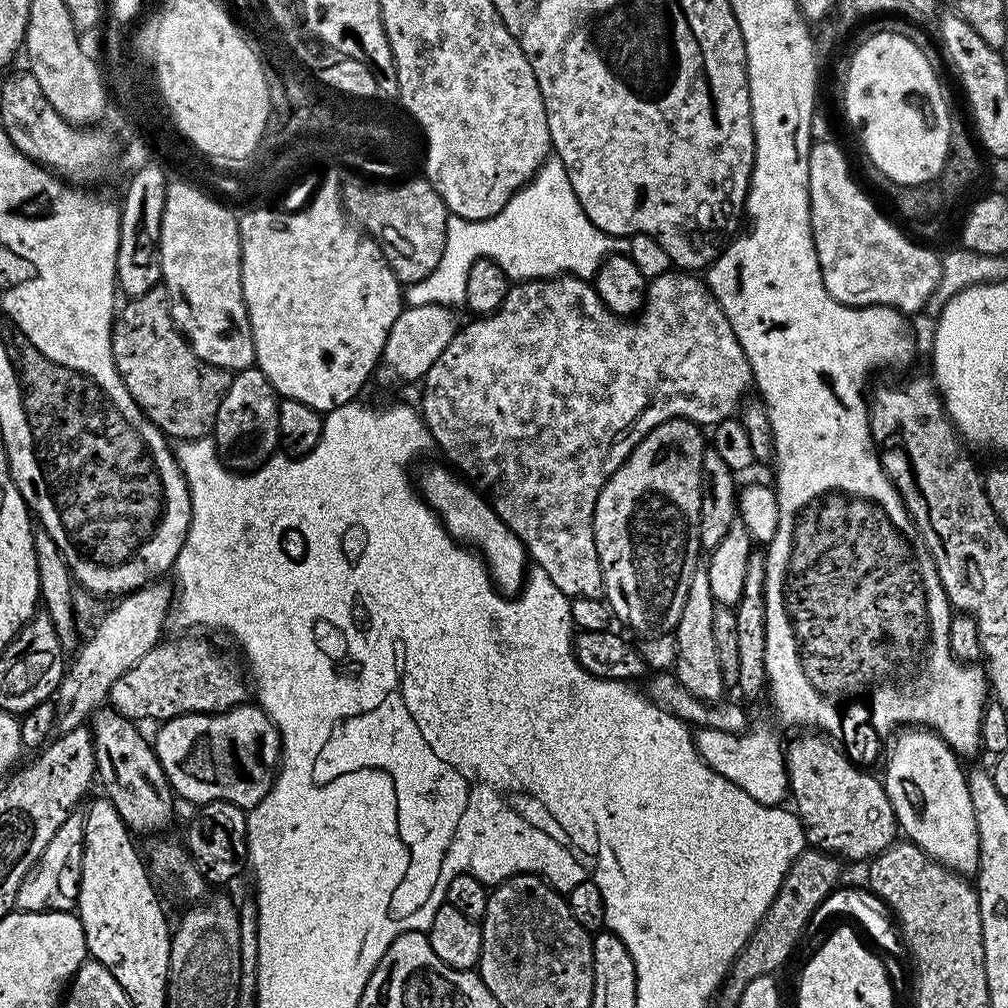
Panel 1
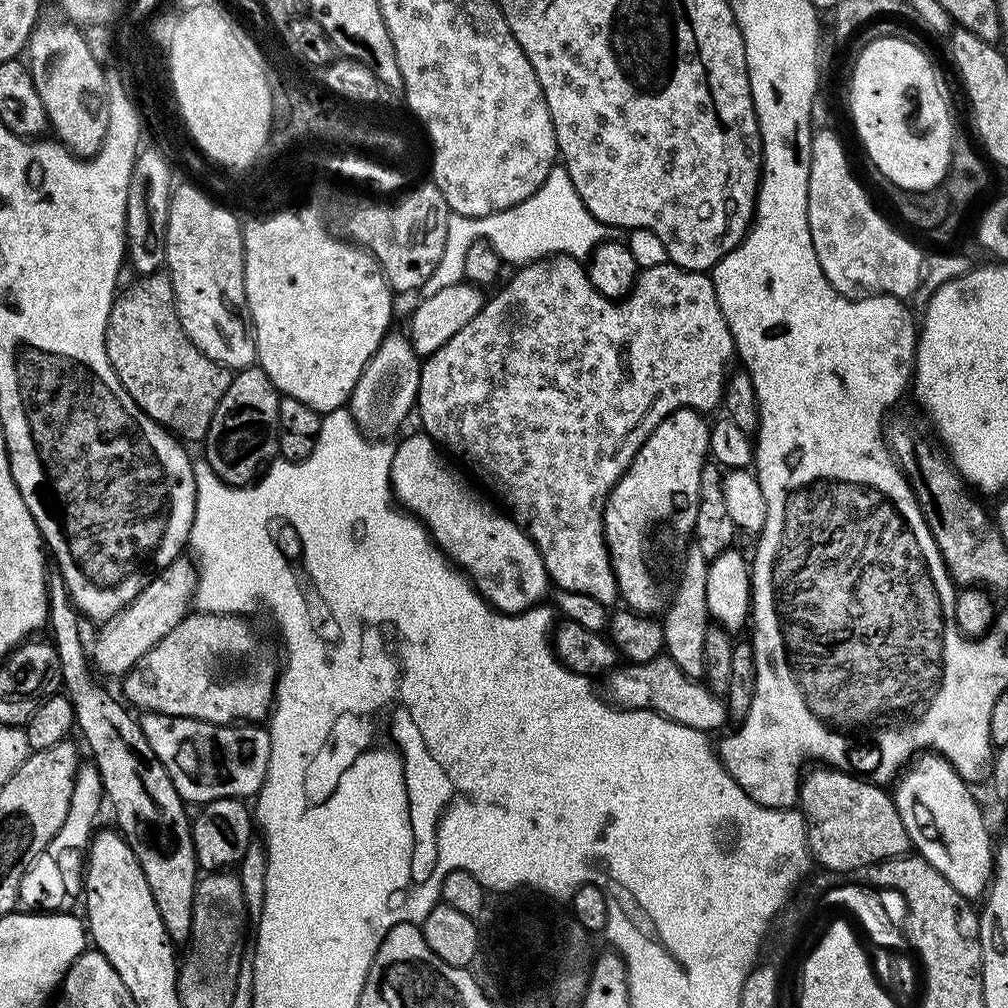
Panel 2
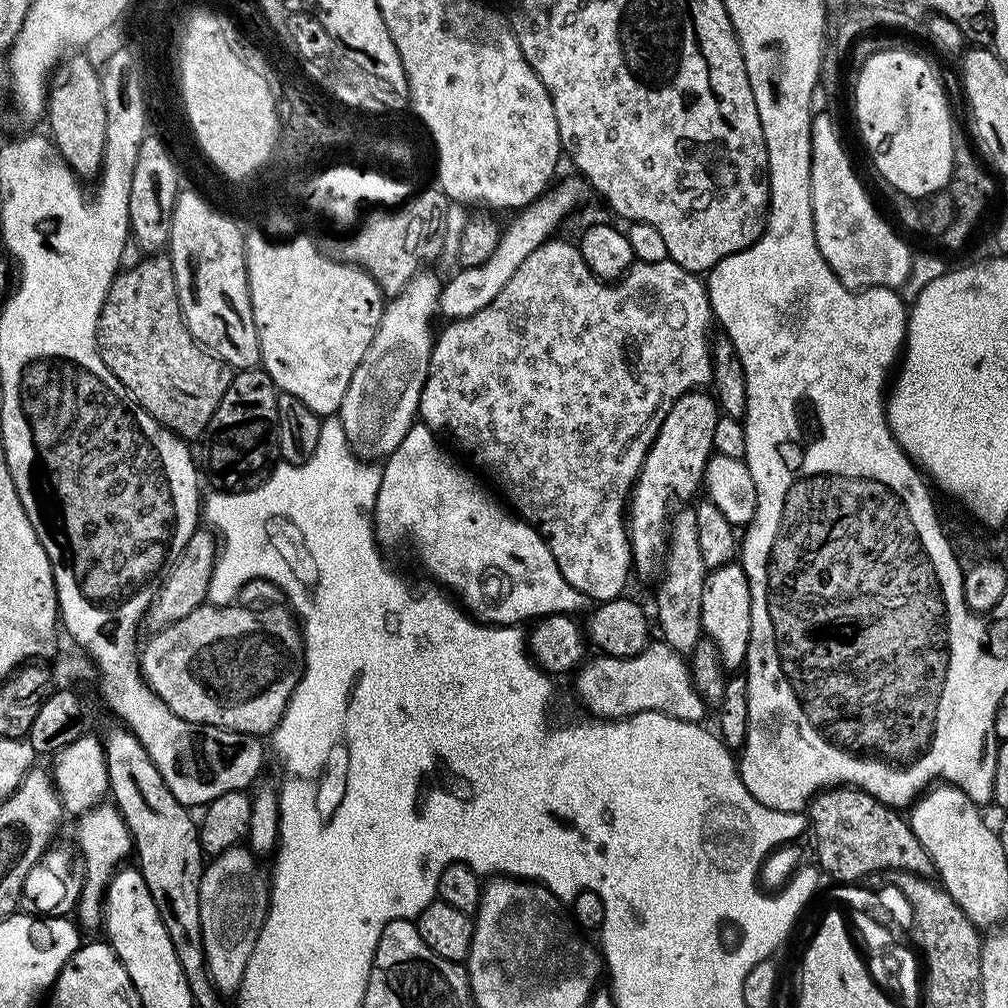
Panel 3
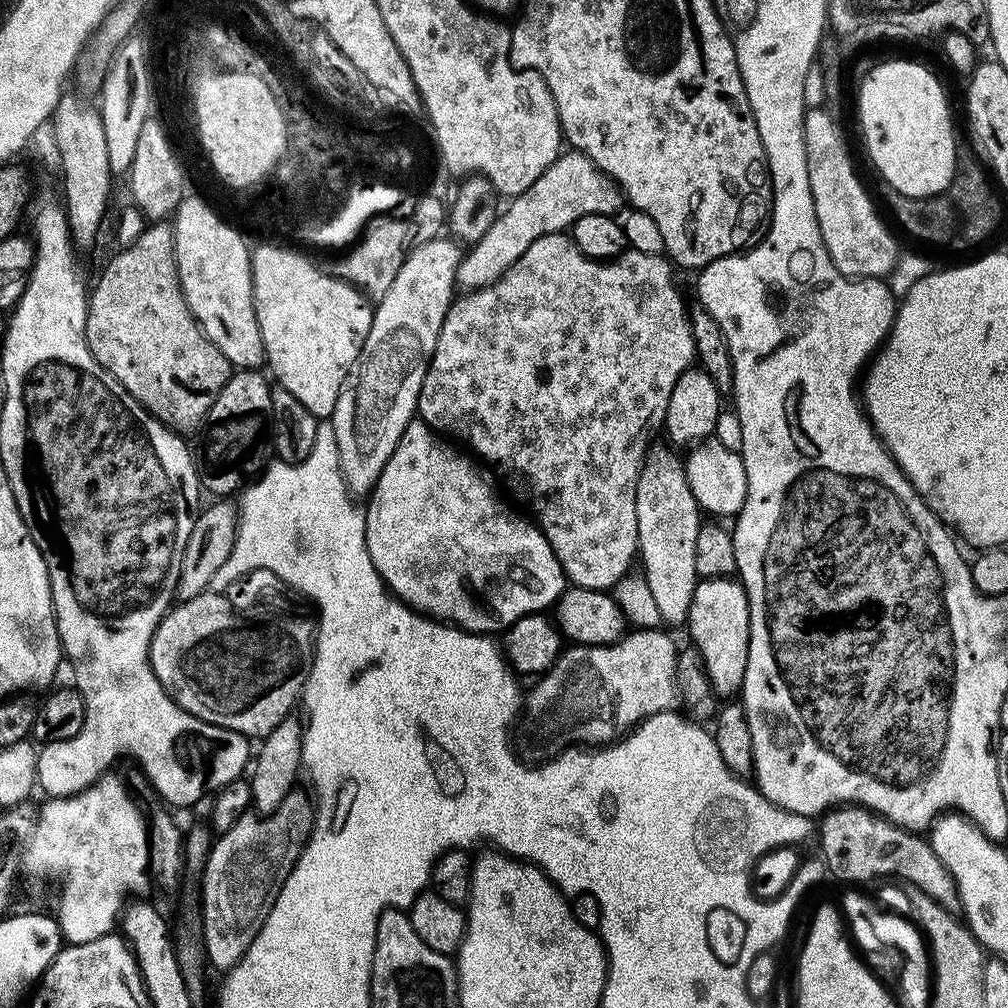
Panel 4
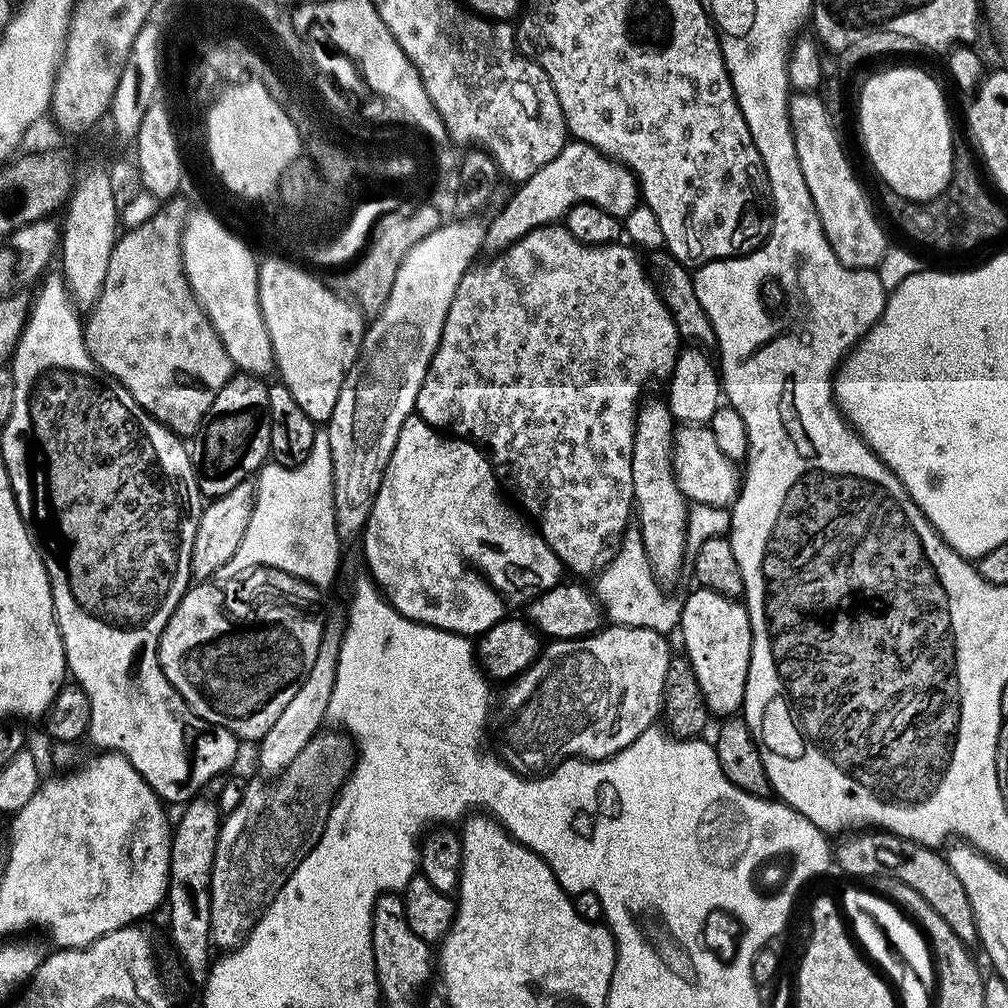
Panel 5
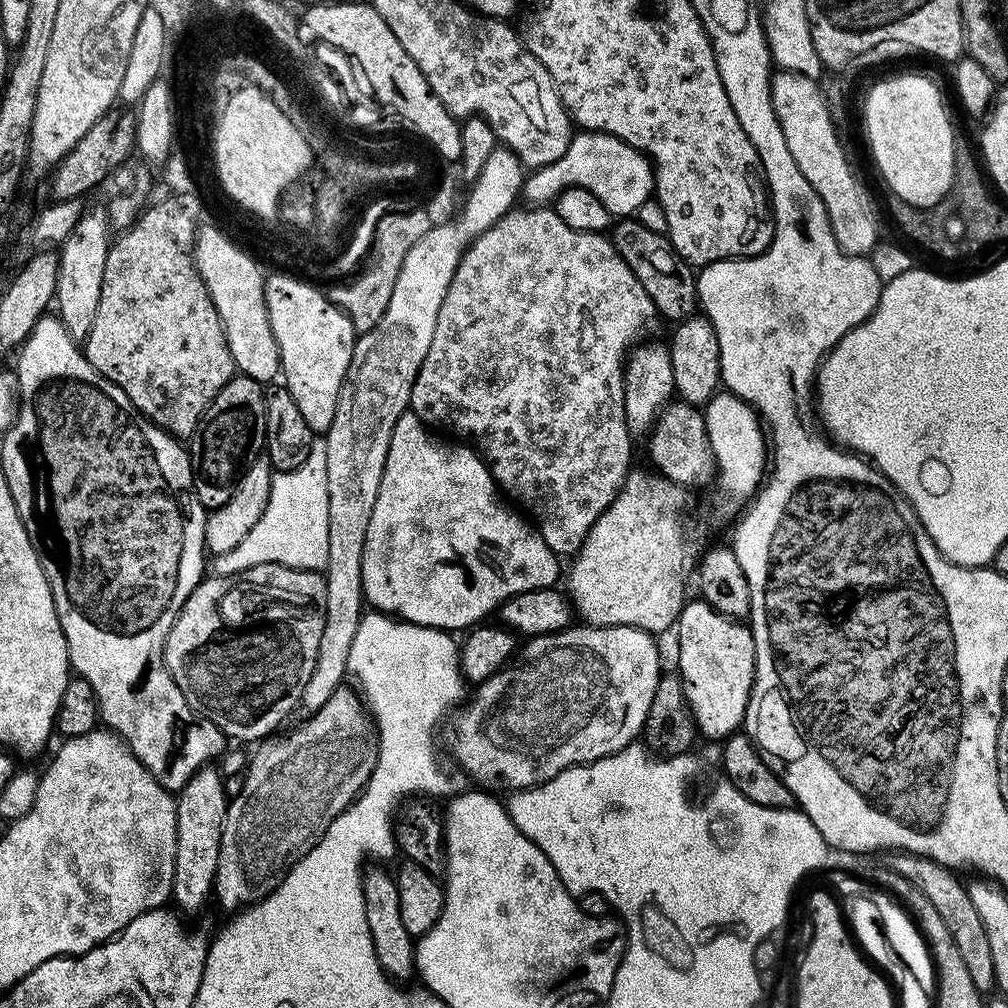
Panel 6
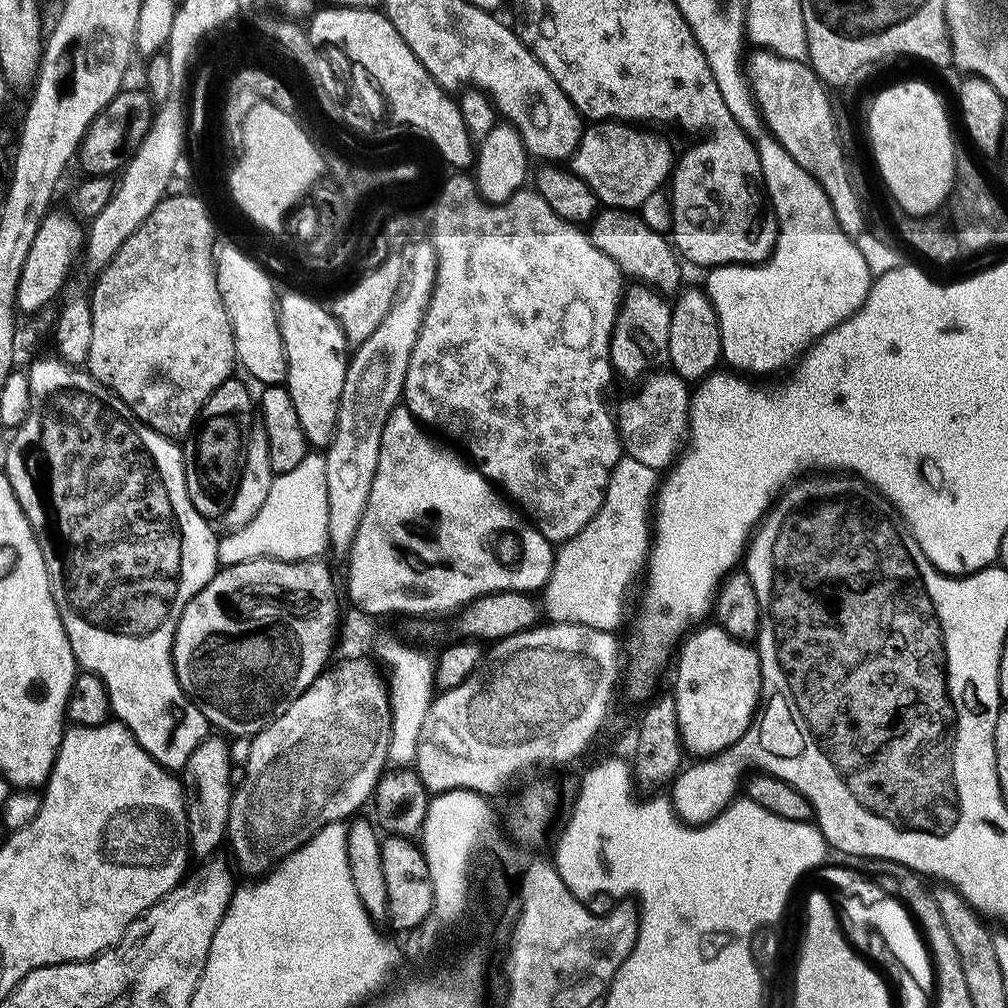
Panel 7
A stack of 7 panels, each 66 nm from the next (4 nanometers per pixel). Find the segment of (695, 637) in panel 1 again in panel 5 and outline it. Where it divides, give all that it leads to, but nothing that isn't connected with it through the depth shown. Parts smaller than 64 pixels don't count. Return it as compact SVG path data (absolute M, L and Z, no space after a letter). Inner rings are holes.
M645 399L636 410L636 429L632 435L632 499L634 501L634 516L640 523L638 529L649 556L653 574L660 582L672 580L680 572L680 567L686 564L685 548L687 546L687 526L689 501L685 499L682 490L675 480L675 470L672 468L674 421L672 412L668 409L667 399Z

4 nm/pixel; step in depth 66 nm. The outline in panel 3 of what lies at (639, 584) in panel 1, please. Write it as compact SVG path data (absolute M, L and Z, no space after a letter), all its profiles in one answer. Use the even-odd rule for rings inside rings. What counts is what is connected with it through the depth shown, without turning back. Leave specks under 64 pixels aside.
M697 390L679 396L674 406L670 406L670 414L666 414L656 441L637 471L636 483L632 485L626 505L626 527L628 541L632 544L632 567L635 575L644 580L655 581L661 575L666 521L673 511L672 503L675 500L688 502L696 487L697 490L701 487L704 468L714 452L714 426L718 426L721 415L715 399L707 391Z

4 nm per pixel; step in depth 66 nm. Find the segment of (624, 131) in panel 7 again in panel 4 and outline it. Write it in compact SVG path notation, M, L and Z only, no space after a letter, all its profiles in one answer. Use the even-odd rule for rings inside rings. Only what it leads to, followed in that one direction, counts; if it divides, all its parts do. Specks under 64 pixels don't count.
M575 150L565 151L548 167L546 174L522 194L511 197L490 230L461 255L456 284L464 290L485 288L493 284L506 269L526 252L530 242L546 234L563 233L586 214L615 217L625 207L624 193L590 158Z

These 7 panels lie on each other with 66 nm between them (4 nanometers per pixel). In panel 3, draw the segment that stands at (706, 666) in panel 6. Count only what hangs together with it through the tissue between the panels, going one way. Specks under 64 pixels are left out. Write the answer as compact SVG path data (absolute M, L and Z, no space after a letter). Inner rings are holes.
M733 562L721 568L711 569L705 575L702 586L702 610L700 611L702 632L707 639L714 642L725 669L740 670L745 667L750 642L751 605L752 595L743 564Z

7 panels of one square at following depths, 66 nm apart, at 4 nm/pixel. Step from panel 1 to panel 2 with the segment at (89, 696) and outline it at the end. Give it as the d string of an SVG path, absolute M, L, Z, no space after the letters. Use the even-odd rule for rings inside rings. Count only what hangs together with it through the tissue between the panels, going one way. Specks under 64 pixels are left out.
M181 554L148 583L146 590L142 590L134 602L127 604L111 620L105 621L101 627L104 629L96 641L93 644L91 641L90 644L90 660L95 671L117 678L123 677L136 667L147 652L158 646L158 642L162 642L162 638L166 638L166 634L170 634L170 630L174 630L174 626L178 626L178 622L189 615L196 599L197 571L197 565L187 555Z

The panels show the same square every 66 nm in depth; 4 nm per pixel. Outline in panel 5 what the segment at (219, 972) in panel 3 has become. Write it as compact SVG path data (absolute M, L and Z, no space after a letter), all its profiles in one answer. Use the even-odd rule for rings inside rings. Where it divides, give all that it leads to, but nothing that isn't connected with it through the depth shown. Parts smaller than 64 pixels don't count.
M321 731L306 742L301 752L283 773L265 782L248 780L244 786L242 802L223 817L218 834L218 850L214 854L214 870L210 878L211 941L217 949L235 950L244 943L257 920L274 902L284 881L304 860L305 854L320 840L328 815L343 783L348 779L354 763L354 744L343 731Z

